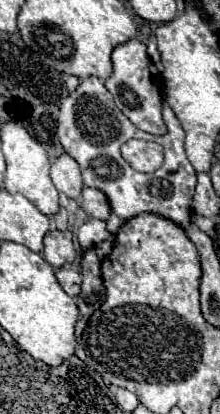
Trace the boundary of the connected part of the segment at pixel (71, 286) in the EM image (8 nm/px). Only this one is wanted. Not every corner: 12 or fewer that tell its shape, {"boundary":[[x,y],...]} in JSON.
{"boundary":[[59,267],[55,271],[63,291],[71,297],[81,291],[81,273]]}

